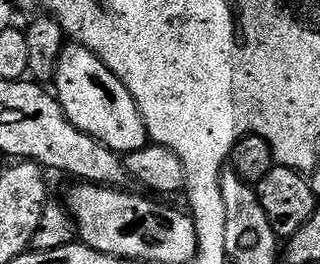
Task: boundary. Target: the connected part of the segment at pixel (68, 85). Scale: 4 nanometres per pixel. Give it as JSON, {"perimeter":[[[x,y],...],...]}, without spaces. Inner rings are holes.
{"perimeter":[[[65,45],[56,65],[54,93],[70,124],[86,132],[86,136],[98,140],[106,148],[123,156],[149,145],[148,129],[130,92],[122,84],[122,80],[118,80],[118,76],[110,72],[110,68],[106,68],[100,57],[85,46]]]}

